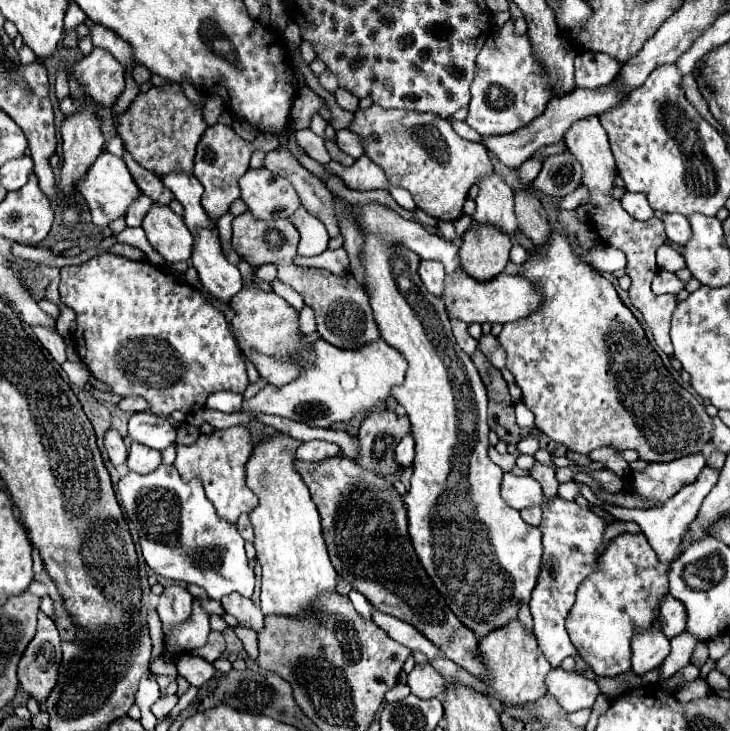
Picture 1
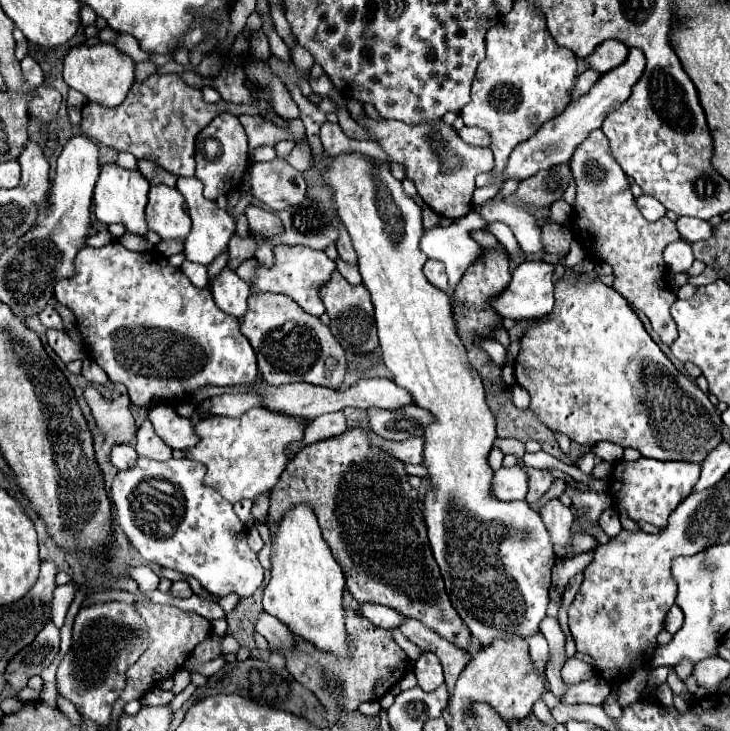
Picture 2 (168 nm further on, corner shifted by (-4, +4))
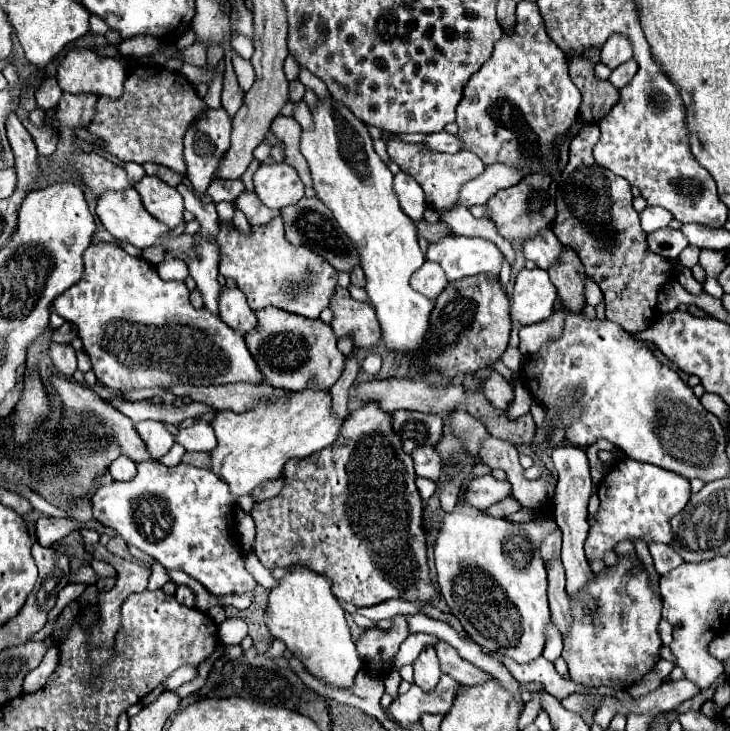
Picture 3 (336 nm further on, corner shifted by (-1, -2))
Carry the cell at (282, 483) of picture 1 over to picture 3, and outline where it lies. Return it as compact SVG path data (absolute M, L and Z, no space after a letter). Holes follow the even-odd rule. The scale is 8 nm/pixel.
M304 565L288 567L288 573L268 595L264 621L272 637L284 641L292 655L298 657L314 677L334 687L350 687L354 683L362 663L350 639L344 609L332 593L330 579Z

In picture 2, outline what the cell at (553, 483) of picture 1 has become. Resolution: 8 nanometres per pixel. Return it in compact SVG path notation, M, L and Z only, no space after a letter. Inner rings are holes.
M553 499L539 513L543 517L543 523L545 523L547 531L549 531L555 557L563 559L565 557L565 547L567 547L569 537L571 537L571 525L575 521L573 511L569 507L565 507L563 503L559 503L557 499Z

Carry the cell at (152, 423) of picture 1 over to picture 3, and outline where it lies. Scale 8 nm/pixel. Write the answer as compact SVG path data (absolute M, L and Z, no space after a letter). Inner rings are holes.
M186 419L178 425L178 435L174 437L186 451L210 451L216 447L216 435L210 423L202 419Z

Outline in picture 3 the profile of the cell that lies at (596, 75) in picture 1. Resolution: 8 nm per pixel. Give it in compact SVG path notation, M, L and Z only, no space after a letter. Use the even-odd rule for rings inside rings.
M612 35L600 51L600 63L604 63L610 71L614 71L618 65L628 61L630 57L632 57L632 45L628 37L622 37L622 35Z

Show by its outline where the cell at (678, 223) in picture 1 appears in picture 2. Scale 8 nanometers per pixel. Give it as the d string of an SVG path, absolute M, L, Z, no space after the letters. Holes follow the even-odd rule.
M679 217L677 219L677 229L679 229L681 237L689 243L709 239L713 235L713 225L709 225L709 221L695 219L695 217Z

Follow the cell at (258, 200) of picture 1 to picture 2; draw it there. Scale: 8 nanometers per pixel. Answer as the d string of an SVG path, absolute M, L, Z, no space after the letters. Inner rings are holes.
M283 159L251 165L251 193L269 209L281 211L305 199L303 173Z

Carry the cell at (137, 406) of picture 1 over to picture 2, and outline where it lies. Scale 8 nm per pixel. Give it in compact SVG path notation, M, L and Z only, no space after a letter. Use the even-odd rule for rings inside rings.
M85 385L83 395L105 441L113 445L131 445L135 441L135 419L129 411L129 397L121 395L107 401L93 385Z

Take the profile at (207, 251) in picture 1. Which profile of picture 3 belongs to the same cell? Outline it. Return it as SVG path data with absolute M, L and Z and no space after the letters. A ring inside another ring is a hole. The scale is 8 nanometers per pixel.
M222 287L220 297L218 297L218 307L220 307L220 319L232 327L234 331L246 335L256 329L256 315L248 307L246 297L238 287Z

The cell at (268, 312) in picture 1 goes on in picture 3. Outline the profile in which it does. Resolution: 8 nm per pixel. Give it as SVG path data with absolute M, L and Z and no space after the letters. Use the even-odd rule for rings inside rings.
M264 307L262 311L254 313L258 317L256 331L248 333L244 341L258 369L262 371L264 381L286 391L304 391L310 387L310 383L322 391L330 391L330 387L340 379L348 357L336 347L336 335L332 333L332 327L320 319L290 315L288 311L276 307Z

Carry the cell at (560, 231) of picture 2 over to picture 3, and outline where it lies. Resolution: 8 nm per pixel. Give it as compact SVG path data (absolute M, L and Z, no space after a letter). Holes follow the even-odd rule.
M562 245L562 251L556 263L552 263L552 267L548 269L548 275L550 281L556 285L564 307L570 311L582 311L582 307L586 305L584 283L582 283L584 267L576 251L570 251L566 245Z

